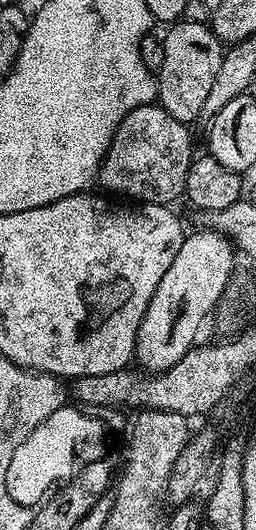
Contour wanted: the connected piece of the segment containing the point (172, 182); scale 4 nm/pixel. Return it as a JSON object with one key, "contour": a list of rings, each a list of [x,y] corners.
{"contour":[[[158,103],[137,107],[129,115],[125,115],[125,119],[113,135],[109,151],[103,156],[103,162],[99,168],[98,184],[100,186],[103,184],[108,189],[106,190],[108,194],[120,193],[123,196],[120,198],[130,199],[135,203],[166,206],[175,203],[171,201],[184,196],[189,167],[193,160],[191,133],[187,129],[190,128],[184,122],[173,119],[173,115],[169,115],[169,111],[165,111]]]}

